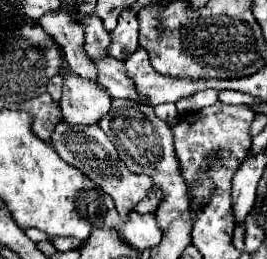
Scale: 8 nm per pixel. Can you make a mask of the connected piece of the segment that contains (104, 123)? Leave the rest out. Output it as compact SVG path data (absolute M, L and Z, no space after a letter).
M113 100L111 114L103 116L99 120L99 126L107 134L107 138L113 142L113 146L119 152L119 158L127 164L127 168L133 174L145 174L151 176L155 182L155 188L161 188L165 192L165 202L157 210L159 226L167 230L167 226L179 218L179 214L187 208L187 192L183 176L179 174L179 162L173 148L173 136L169 126L159 120L151 106L131 106L129 102Z

